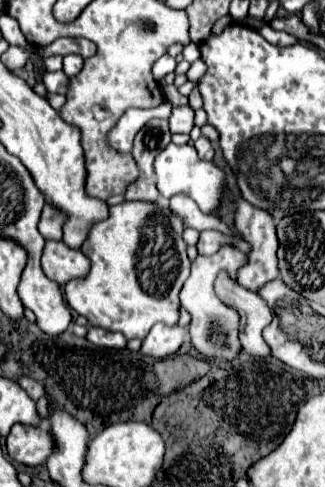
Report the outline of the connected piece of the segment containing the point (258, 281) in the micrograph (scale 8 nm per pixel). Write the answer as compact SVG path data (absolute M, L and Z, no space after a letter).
M238 198L234 226L244 236L244 240L250 242L250 246L252 246L252 252L248 254L248 264L244 268L240 268L240 272L238 272L238 284L242 284L244 288L248 288L252 292L258 292L258 288L262 288L266 282L276 280L280 276L278 258L276 258L276 250L278 250L276 224L274 224L272 216L268 216L268 212L264 212L264 210L248 204L246 200Z

